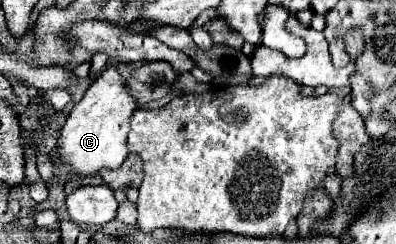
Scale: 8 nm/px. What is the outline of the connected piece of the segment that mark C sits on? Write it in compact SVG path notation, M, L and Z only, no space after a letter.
M108 66L102 74L90 84L84 98L74 104L68 114L66 124L60 130L60 146L62 156L60 174L66 182L72 176L98 176L100 168L118 168L126 156L126 136L130 130L130 116L138 108L136 98L128 92L126 80L118 72L118 66Z

